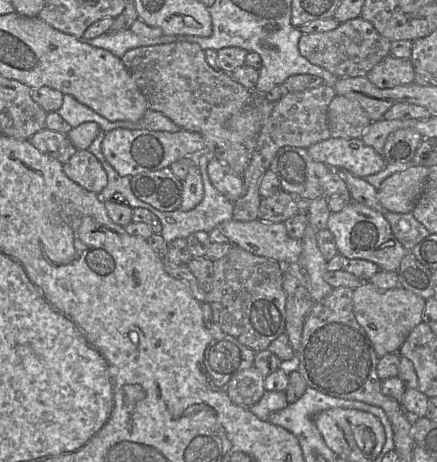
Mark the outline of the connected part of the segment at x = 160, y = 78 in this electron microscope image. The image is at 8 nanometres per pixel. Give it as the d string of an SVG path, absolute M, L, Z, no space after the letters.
M175 41L138 47L128 50L120 59L145 97L149 110L163 114L180 129L200 134L205 142L205 150L213 158L227 165L235 175L243 175L260 132L254 93L236 82L230 74L213 69L206 61L204 50L195 43Z

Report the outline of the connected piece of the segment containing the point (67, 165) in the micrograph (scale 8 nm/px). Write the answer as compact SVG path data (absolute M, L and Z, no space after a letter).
M77 150L62 165L64 174L73 182L94 194L107 185L107 174L96 157L88 150Z

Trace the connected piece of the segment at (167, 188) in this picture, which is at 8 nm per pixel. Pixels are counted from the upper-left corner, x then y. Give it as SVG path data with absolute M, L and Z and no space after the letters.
M169 168L131 175L130 187L138 200L159 211L172 212L180 208L182 182Z

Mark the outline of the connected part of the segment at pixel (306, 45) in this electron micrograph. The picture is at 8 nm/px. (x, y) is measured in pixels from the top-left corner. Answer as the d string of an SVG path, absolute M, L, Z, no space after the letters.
M354 18L327 32L302 34L298 42L300 54L338 78L366 76L382 59L390 55L391 41L378 33L363 18Z

